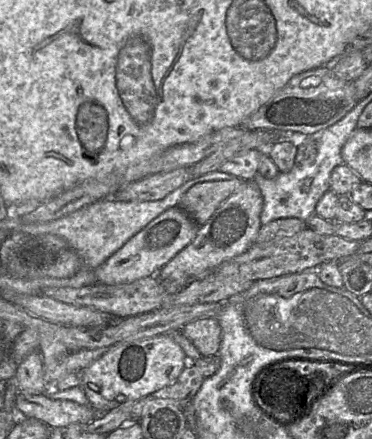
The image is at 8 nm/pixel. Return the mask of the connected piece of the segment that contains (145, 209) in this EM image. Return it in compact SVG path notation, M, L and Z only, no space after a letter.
M214 171L193 178L156 201L121 201L101 199L79 210L48 223L48 233L64 238L82 259L82 267L97 269L113 253L119 250L131 237L142 230L148 223L170 208L177 207L181 197L194 185L202 182L233 180L234 176L221 171Z

